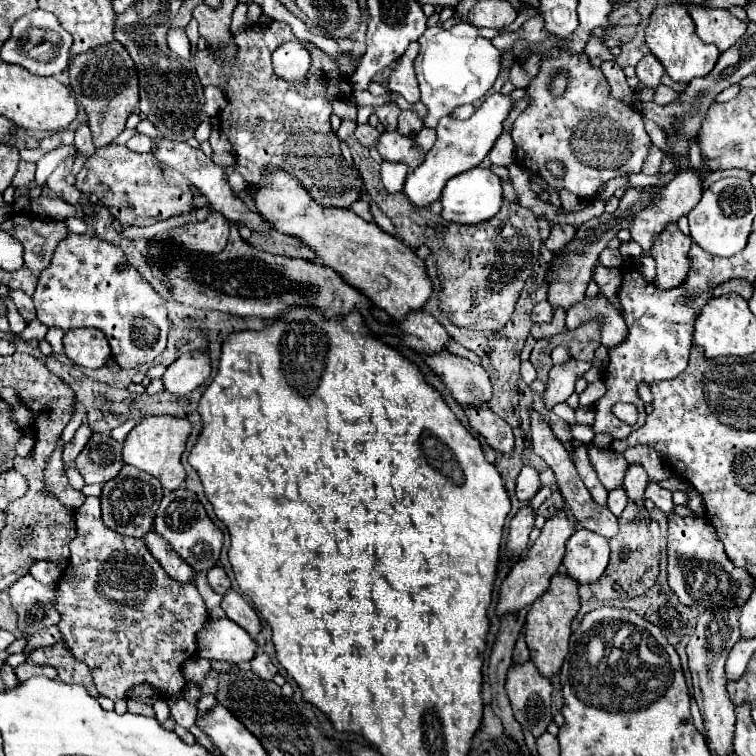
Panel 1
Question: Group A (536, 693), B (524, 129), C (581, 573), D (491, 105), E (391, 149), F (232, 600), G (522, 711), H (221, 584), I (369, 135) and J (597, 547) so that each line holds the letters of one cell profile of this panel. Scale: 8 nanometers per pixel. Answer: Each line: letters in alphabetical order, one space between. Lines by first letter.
A G
B
C J
D
E
F
H
I

